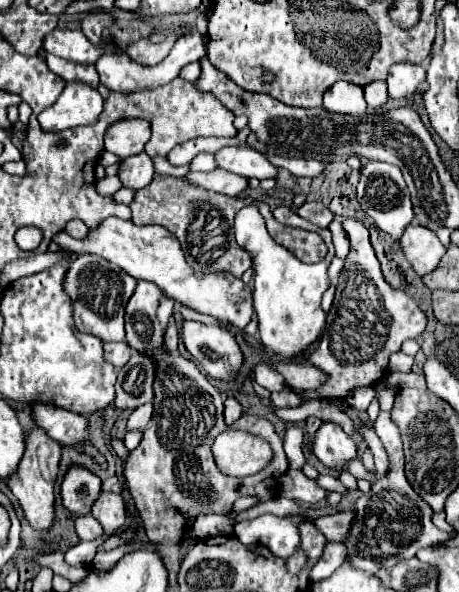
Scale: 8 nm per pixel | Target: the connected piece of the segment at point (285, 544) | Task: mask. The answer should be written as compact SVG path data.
M264 514L254 520L242 520L234 525L233 534L240 538L240 542L245 546L268 546L276 556L286 560L288 572L300 572L302 566L306 566L306 554L300 546L298 528L290 518Z

